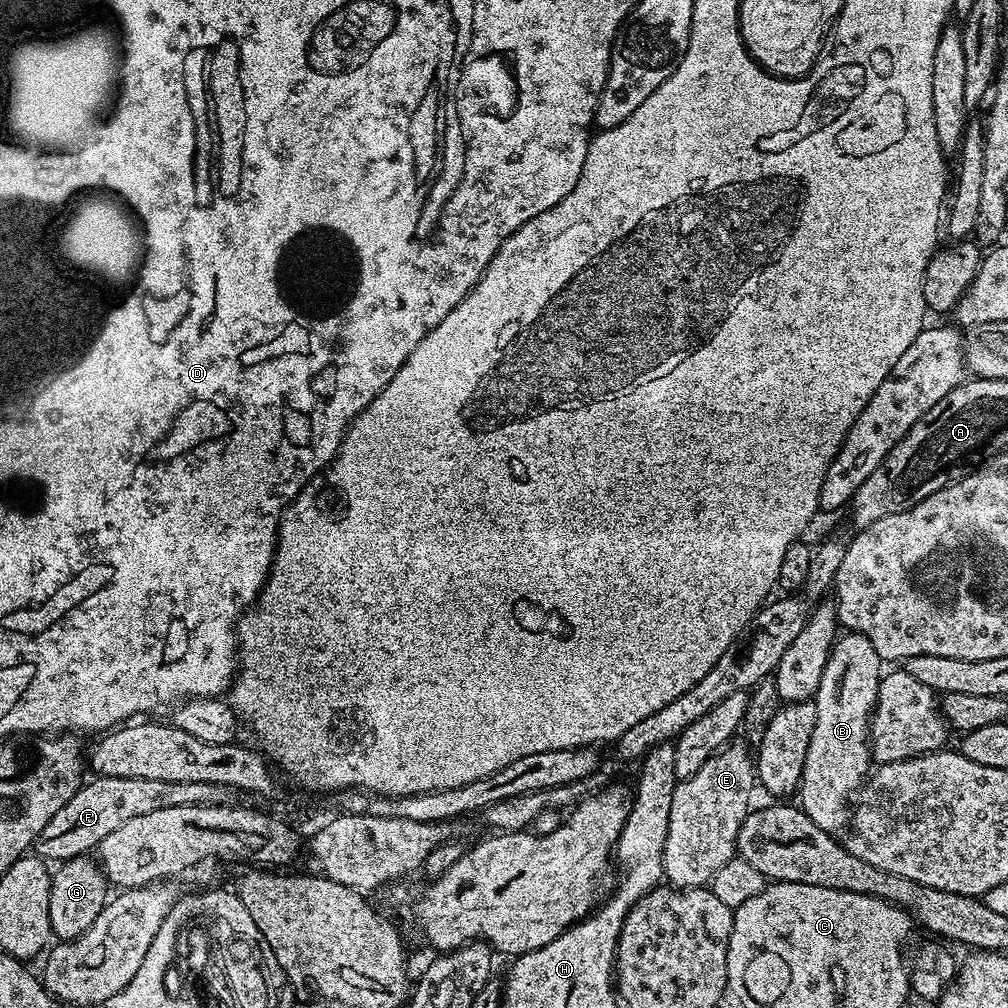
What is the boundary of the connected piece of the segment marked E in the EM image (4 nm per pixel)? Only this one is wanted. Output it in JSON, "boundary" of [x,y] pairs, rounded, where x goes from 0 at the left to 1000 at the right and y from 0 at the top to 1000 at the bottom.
{"boundary":[[[738,736],[723,737],[705,750],[687,770],[680,770],[672,777],[665,796],[665,815],[659,836],[658,872],[668,881],[697,881],[710,864],[716,862],[731,848],[730,832],[736,815],[742,811],[746,794],[746,778],[751,777],[748,750]]]}

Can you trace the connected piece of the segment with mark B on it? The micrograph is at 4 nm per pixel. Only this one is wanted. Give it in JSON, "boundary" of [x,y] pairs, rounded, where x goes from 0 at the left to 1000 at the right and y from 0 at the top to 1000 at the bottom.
{"boundary":[[[838,628],[827,638],[823,653],[816,663],[813,683],[806,693],[809,700],[809,716],[800,753],[797,756],[796,772],[792,783],[793,801],[813,822],[826,827],[842,816],[843,797],[861,772],[865,753],[863,747],[863,721],[865,704],[869,700],[873,672],[877,669],[877,657],[867,645],[862,634],[853,628]]]}

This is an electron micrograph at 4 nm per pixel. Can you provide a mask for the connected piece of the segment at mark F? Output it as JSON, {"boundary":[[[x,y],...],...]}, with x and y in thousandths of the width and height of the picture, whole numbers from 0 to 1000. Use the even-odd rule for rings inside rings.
{"boundary":[[[95,770],[82,777],[80,782],[47,815],[36,832],[34,843],[41,852],[63,855],[92,844],[101,831],[121,816],[140,808],[168,800],[216,799],[227,795],[228,786],[214,777],[162,776],[151,772],[109,772]]]}

